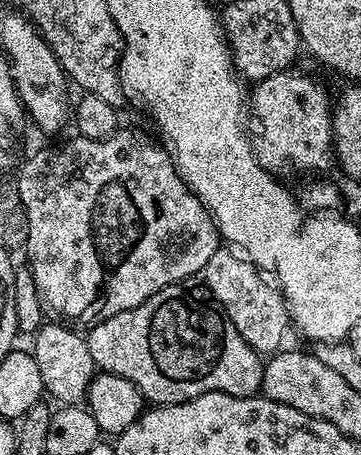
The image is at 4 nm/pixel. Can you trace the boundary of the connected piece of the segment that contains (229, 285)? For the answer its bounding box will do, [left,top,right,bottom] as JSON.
[201,246,291,356]

